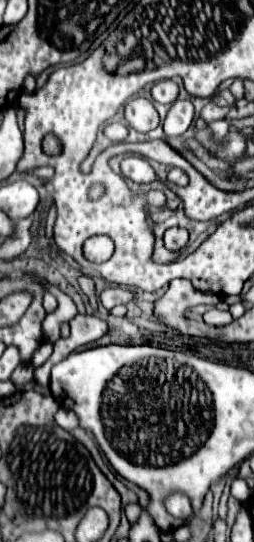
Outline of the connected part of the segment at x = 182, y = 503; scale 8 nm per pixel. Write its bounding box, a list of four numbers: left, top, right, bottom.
[165,493,193,523]

